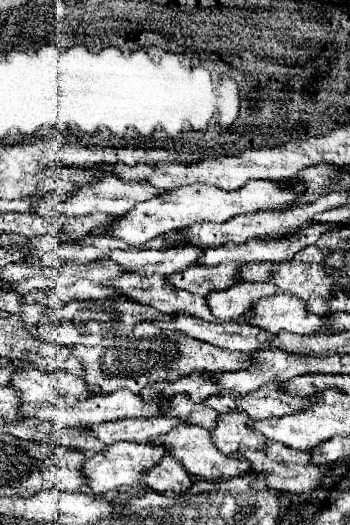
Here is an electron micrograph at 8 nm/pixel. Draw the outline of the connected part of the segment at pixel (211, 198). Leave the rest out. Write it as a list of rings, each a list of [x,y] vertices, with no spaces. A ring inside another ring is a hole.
[[[253,179],[247,181],[241,189],[235,191],[223,191],[211,185],[187,185],[171,189],[155,199],[147,199],[135,207],[135,211],[129,211],[119,221],[115,221],[115,229],[109,235],[115,235],[123,239],[127,245],[141,247],[143,243],[165,235],[173,229],[187,229],[195,223],[203,221],[215,221],[225,223],[227,219],[243,213],[257,213],[257,211],[283,211],[295,205],[297,199],[301,199],[307,193],[307,185],[303,181],[295,183],[279,183],[279,181],[263,181]]]

